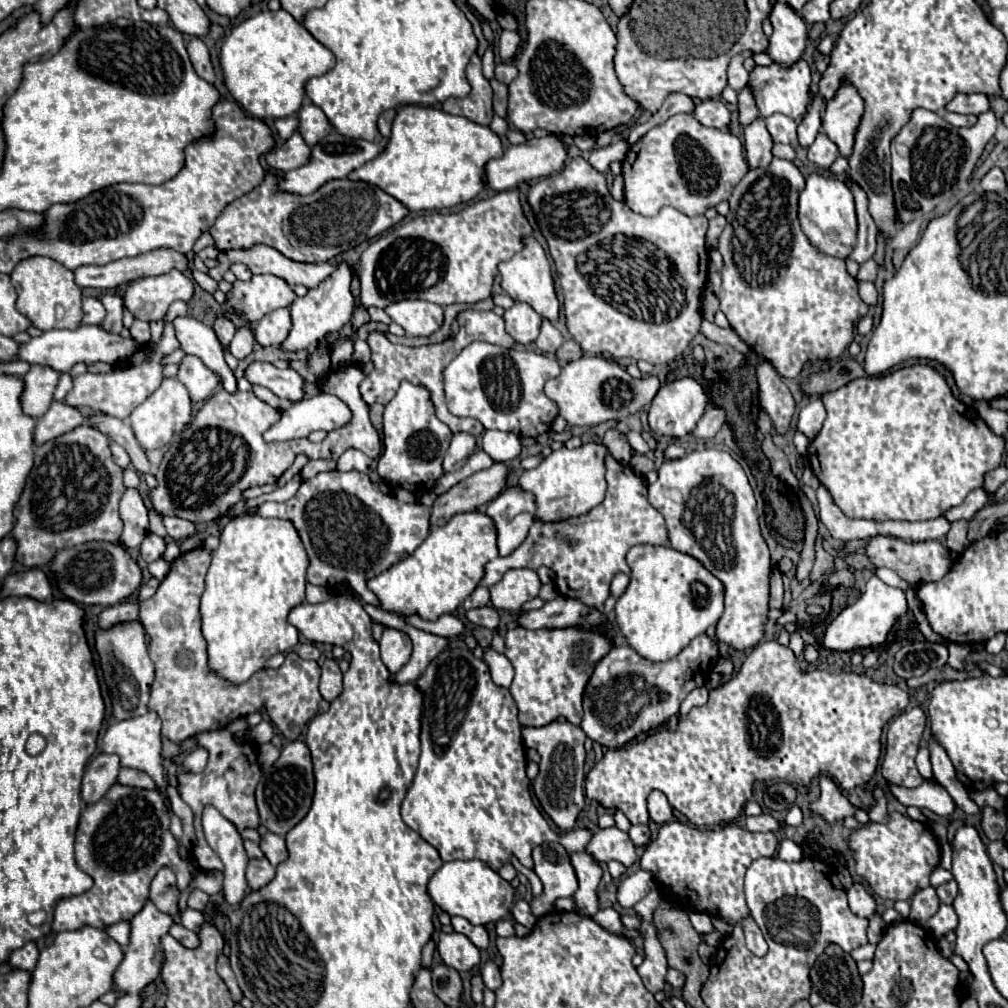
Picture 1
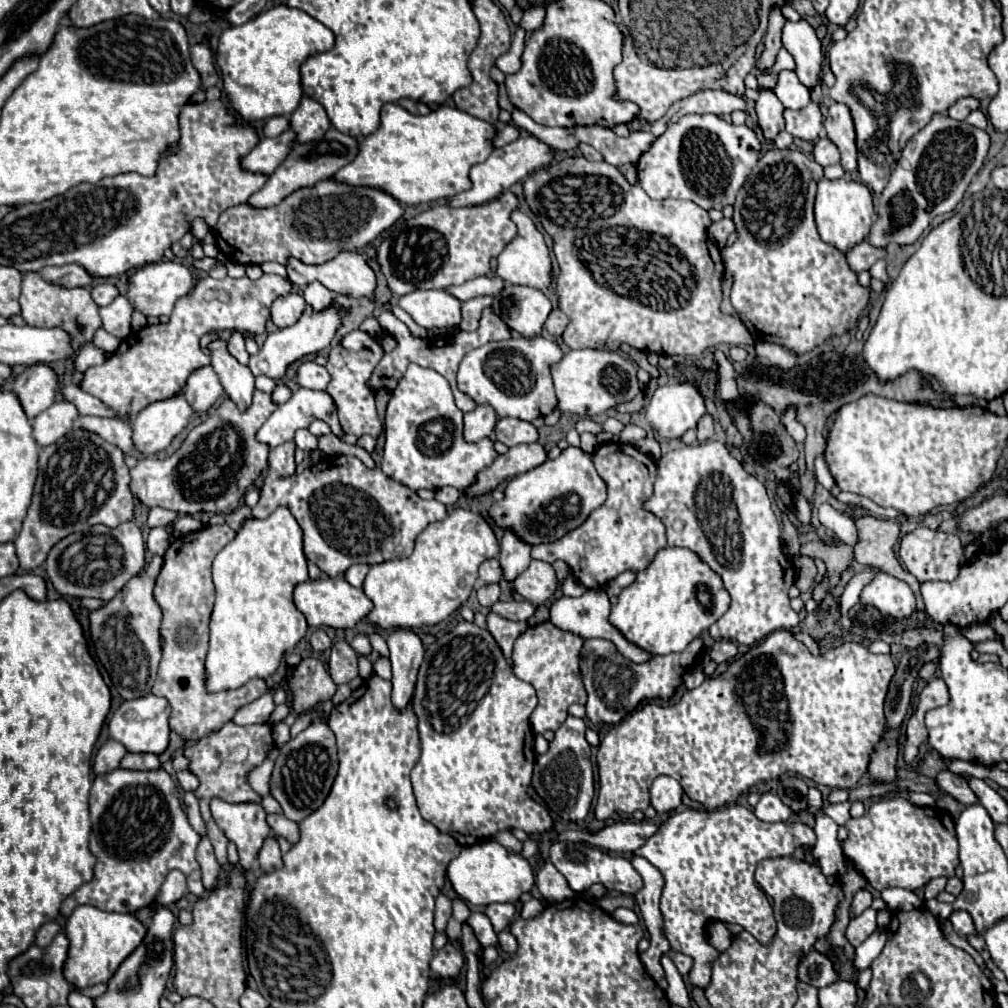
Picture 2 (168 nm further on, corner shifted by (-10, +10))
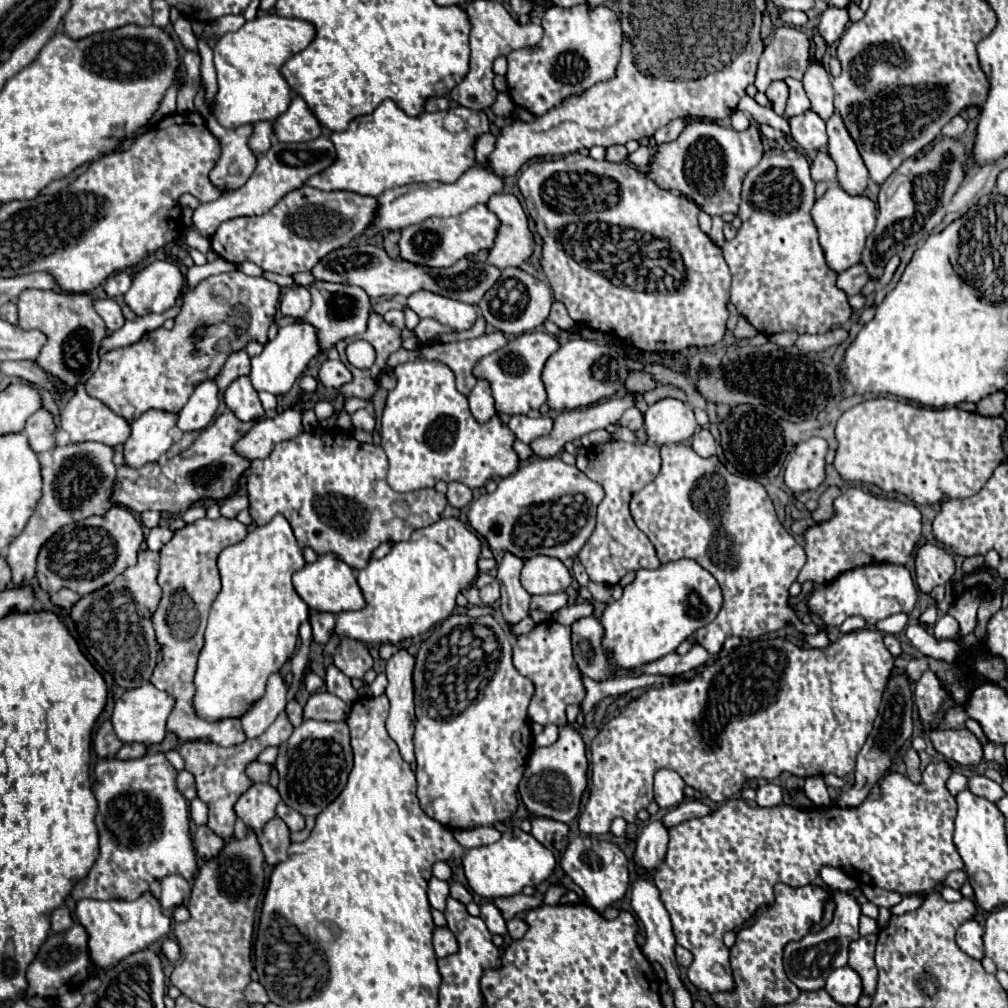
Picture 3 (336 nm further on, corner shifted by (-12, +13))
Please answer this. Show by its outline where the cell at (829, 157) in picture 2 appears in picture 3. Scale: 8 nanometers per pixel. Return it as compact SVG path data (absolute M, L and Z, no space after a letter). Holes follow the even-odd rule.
M820 150L812 162L812 180L814 182L834 182L836 180L836 164L824 150Z

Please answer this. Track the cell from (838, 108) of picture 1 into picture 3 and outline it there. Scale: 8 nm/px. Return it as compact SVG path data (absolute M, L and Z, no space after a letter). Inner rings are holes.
M834 114L826 122L826 126L828 126L828 154L836 162L838 184L850 196L864 194L868 184L868 170L862 162L856 144L852 142L848 130L844 128L844 122L840 122L840 116Z

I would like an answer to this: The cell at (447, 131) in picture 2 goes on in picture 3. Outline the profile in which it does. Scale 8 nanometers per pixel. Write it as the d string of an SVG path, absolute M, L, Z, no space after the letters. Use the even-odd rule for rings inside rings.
M384 100L372 114L356 116L344 132L328 134L336 148L336 160L326 170L310 176L306 184L318 190L350 190L362 196L376 196L388 188L398 188L398 186L406 186L414 182L456 182L456 178L460 178L464 170L474 166L474 142L480 134L485 132L488 132L488 120L480 111L457 105L446 111L424 112L412 118L412 116L406 116L392 100ZM448 112L460 117L466 123L464 130L454 133L444 130L442 120Z

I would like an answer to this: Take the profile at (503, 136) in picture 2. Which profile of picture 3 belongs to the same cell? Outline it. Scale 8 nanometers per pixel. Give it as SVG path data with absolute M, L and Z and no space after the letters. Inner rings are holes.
M482 134L476 138L476 144L474 144L474 158L476 158L476 164L482 164L486 160L486 156L492 152L492 146L496 142L496 136L494 134Z

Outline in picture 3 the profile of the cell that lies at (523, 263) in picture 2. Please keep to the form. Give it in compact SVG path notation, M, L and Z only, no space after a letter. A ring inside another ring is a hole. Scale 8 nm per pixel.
M494 194L486 202L488 210L500 220L488 262L504 270L506 266L522 266L532 256L532 232L528 230L526 214L514 194Z

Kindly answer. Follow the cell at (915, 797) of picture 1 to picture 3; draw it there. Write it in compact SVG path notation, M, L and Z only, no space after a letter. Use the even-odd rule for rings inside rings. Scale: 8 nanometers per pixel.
M970 776L970 782L968 782L968 788L976 794L976 796L982 796L990 802L998 802L1000 798L1006 796L1006 792L1002 790L1000 784L996 784L994 780L986 778L986 776Z

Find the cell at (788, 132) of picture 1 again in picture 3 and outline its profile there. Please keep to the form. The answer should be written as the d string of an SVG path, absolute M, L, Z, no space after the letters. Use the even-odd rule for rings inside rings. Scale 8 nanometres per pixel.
M812 110L790 118L792 138L804 148L804 150L822 150L828 144L826 136L826 124L818 114L812 114Z

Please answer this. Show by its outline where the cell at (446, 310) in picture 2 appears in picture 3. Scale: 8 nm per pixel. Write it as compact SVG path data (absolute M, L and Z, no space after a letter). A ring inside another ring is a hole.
M424 290L420 294L408 296L408 308L412 308L420 318L438 320L440 324L446 324L456 332L470 330L478 316L474 306L444 298L440 294L428 294Z

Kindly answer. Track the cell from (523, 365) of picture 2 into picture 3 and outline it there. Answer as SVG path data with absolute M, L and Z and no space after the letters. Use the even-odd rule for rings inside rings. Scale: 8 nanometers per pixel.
M524 332L520 336L516 336L514 340L510 340L504 348L500 348L496 354L490 354L488 358L482 358L476 364L476 378L488 378L488 382L492 382L492 396L496 402L496 412L498 414L508 414L508 416L516 416L516 414L526 414L532 408L540 408L546 402L546 392L544 392L544 384L542 384L542 368L544 362L560 348L558 340L548 334L548 332Z

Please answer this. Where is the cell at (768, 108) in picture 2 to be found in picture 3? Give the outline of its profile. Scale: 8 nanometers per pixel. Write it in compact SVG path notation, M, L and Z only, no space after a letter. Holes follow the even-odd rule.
M774 80L768 90L766 90L766 96L770 98L772 106L774 106L774 112L776 114L784 114L784 106L786 106L786 100L788 100L788 86L784 80Z

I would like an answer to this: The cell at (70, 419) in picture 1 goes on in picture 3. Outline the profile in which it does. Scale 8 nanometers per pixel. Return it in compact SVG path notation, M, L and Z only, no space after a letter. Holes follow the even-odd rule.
M40 408L36 414L32 414L24 426L24 434L30 442L30 448L40 454L44 450L50 450L54 446L54 420L52 414L44 408Z

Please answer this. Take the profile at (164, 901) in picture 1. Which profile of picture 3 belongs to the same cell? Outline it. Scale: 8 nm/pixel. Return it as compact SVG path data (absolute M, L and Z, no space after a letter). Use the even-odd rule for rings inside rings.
M178 874L166 876L162 880L162 894L160 894L160 904L162 908L176 908L182 902L188 900L190 894L190 882Z

